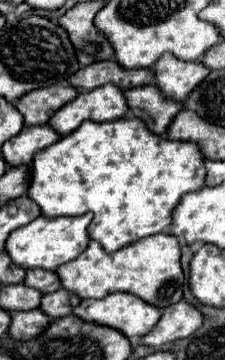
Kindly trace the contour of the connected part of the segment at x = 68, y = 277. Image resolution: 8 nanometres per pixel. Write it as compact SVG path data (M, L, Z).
M158 233L146 239L140 239L116 253L104 253L100 243L90 241L88 249L56 269L60 283L66 291L78 295L80 299L104 299L110 293L130 293L154 307L166 307L182 299L184 273L180 267L180 245L176 237Z

